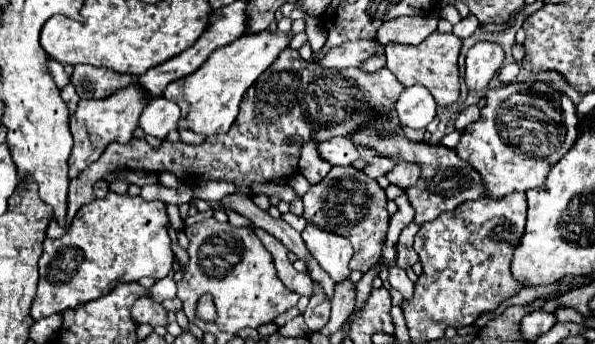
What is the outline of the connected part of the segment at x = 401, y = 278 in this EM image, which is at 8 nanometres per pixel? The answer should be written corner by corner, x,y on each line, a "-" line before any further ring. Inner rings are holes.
397,266
391,268
391,272
389,272
389,282
391,282
391,286
393,286
395,290
399,290
399,292
403,294
403,300
409,300
409,298
413,296
413,292
415,292
413,282
411,282
411,280
407,278
407,274
405,274
401,268
397,268

